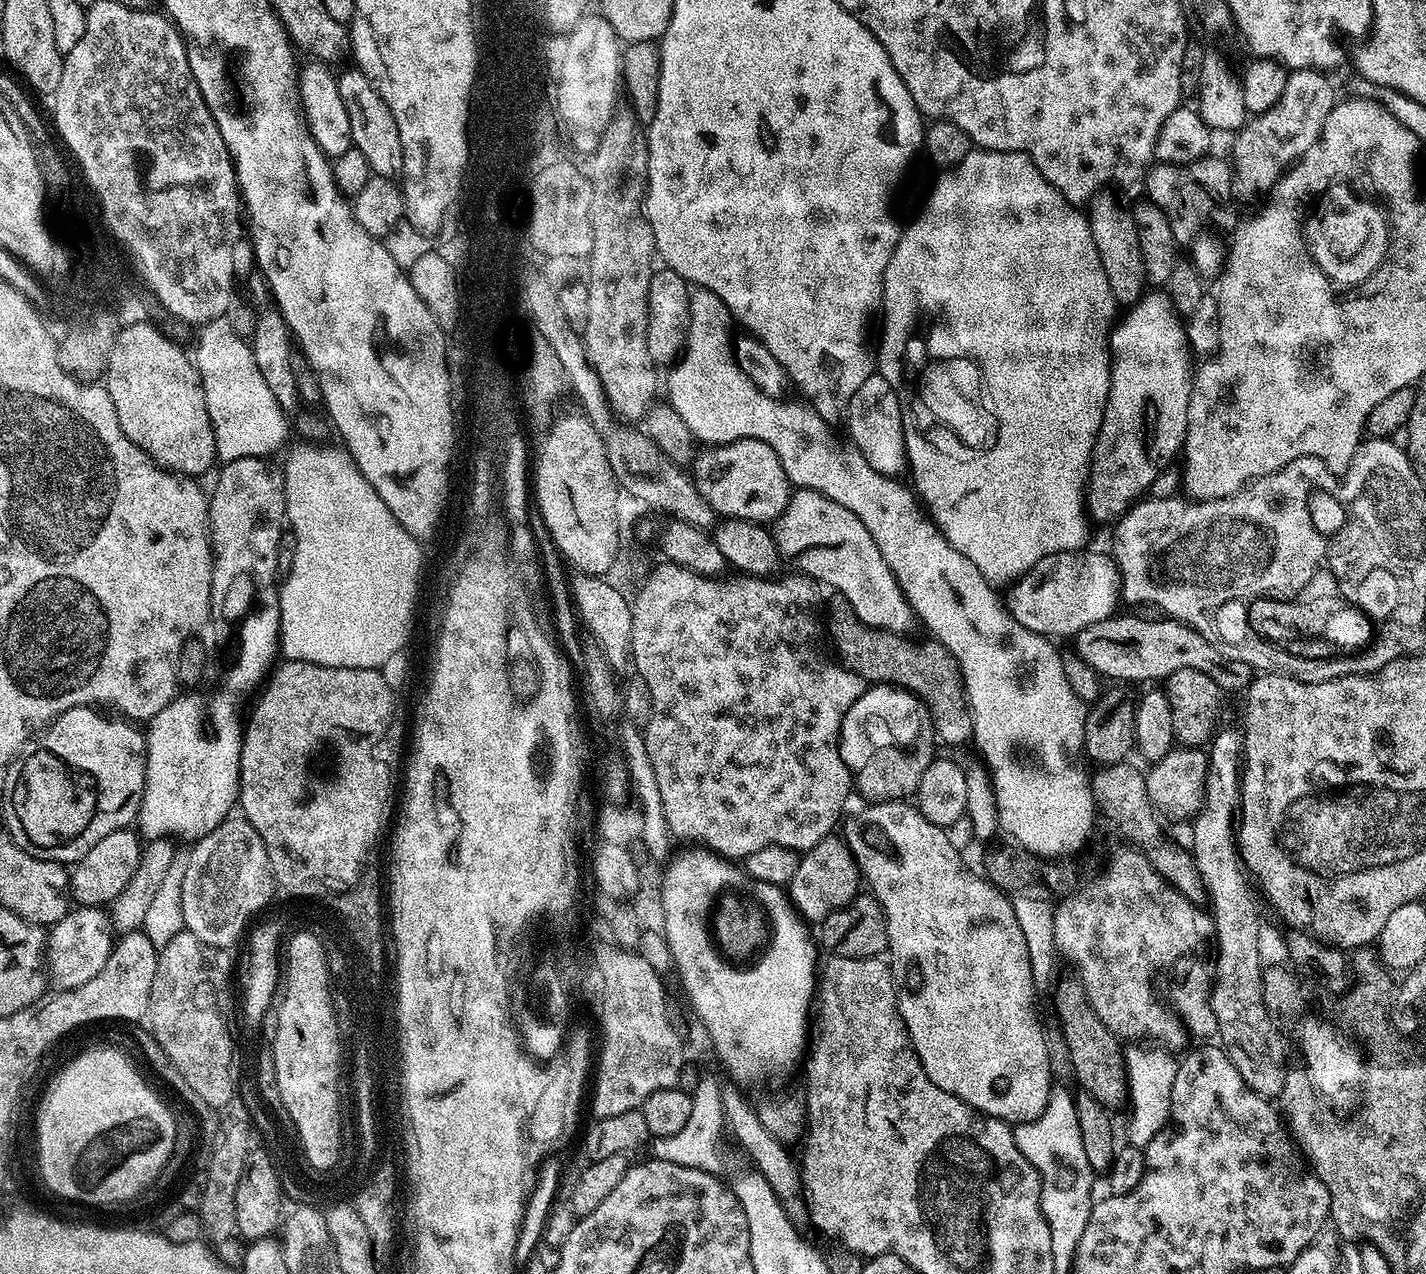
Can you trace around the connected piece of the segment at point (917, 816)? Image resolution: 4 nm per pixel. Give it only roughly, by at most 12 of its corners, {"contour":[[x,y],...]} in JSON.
{"contour":[[915,803],[842,839],[930,1082],[986,1116],[1054,1083],[1014,903]]}

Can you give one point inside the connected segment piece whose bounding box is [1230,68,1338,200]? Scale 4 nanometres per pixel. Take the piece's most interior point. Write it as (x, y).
(1269, 143)

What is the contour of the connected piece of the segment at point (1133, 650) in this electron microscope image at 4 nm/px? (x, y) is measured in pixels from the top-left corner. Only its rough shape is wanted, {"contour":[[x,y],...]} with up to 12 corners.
{"contour":[[1107,616],[1074,638],[1112,680],[1202,669],[1221,690],[1254,669],[1179,620]]}

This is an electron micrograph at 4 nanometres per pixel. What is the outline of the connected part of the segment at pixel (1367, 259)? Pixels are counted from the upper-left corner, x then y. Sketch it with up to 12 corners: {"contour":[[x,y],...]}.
{"contour":[[1344,186],[1308,226],[1318,262],[1342,282],[1382,256],[1384,222]]}

